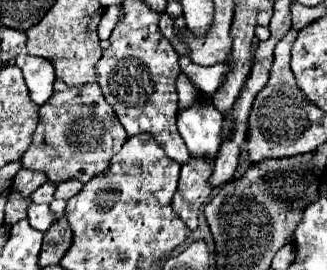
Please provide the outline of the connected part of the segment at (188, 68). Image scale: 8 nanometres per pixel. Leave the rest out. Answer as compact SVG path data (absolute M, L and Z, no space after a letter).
M181 58L179 60L183 74L189 76L191 84L201 92L201 94L215 94L229 70L229 66L223 64L215 64L215 66L195 66L195 62L191 62L189 58Z

